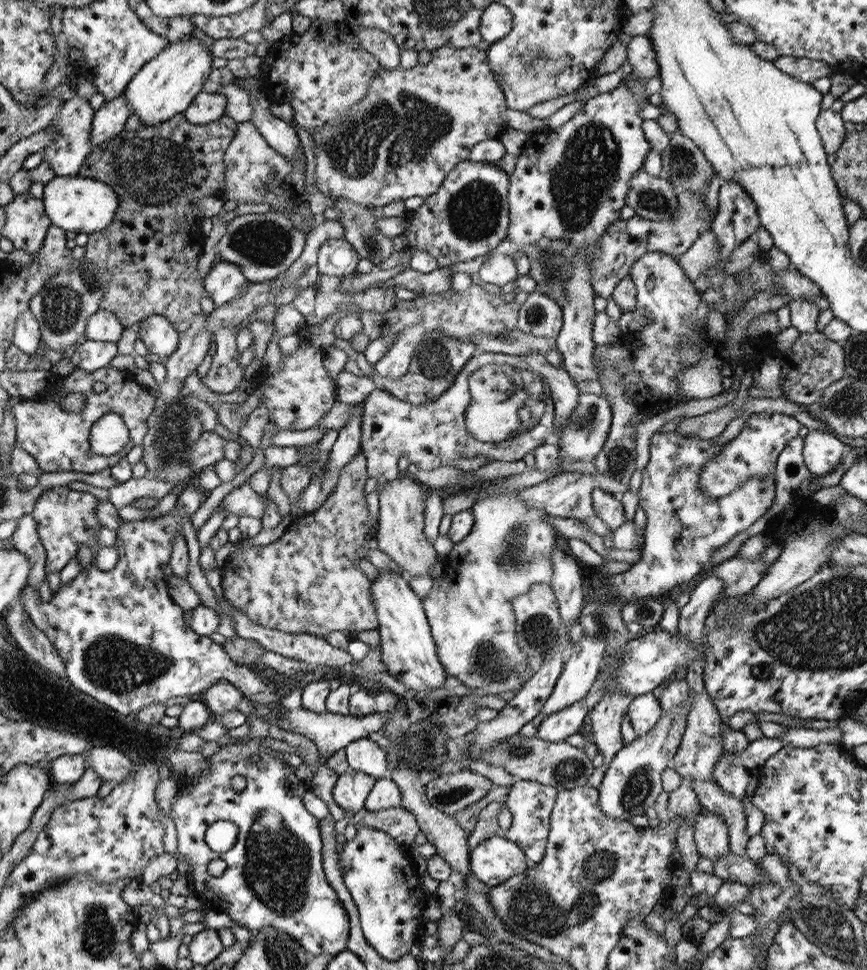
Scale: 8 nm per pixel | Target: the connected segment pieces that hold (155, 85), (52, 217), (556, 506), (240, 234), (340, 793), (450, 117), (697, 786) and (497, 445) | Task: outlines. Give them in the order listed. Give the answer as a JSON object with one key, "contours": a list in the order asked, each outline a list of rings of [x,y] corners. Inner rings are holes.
{"contours":[[[[183,37],[169,43],[143,64],[123,88],[125,103],[131,107],[131,114],[137,115],[141,124],[149,126],[182,113],[191,104],[191,100],[205,89],[207,76],[213,67],[211,63],[209,47],[197,38]]],[[[79,175],[54,176],[44,186],[41,186],[41,200],[50,225],[62,228],[65,232],[83,233],[87,236],[103,231],[103,228],[113,220],[117,206],[119,206],[115,192],[111,192],[107,184]]],[[[563,472],[560,474],[548,477],[543,482],[531,486],[531,488],[520,490],[516,492],[516,498],[519,502],[523,502],[527,508],[537,508],[543,510],[545,514],[559,518],[577,518],[587,522],[592,532],[598,534],[600,537],[607,535],[612,536],[605,523],[595,515],[593,507],[591,506],[591,494],[597,487],[594,477],[589,474],[574,472]]],[[[273,211],[235,217],[226,225],[225,234],[215,248],[217,260],[235,264],[248,282],[261,283],[285,273],[299,258],[303,246],[303,235],[286,217]]],[[[347,770],[337,777],[331,790],[332,799],[345,812],[355,814],[364,808],[364,800],[374,785],[373,779],[372,776],[363,775],[363,772]]],[[[447,45],[439,47],[434,51],[430,51],[430,60],[427,63],[417,63],[411,68],[397,66],[389,70],[380,66],[373,73],[373,77],[369,81],[369,87],[367,87],[367,92],[363,95],[362,99],[359,99],[359,102],[351,106],[349,113],[345,115],[345,119],[339,119],[337,123],[331,125],[323,123],[319,127],[319,131],[313,131],[312,140],[314,142],[315,158],[315,180],[313,180],[313,186],[323,196],[341,196],[341,198],[347,198],[347,200],[351,200],[351,203],[357,204],[358,206],[376,209],[396,200],[411,198],[411,196],[420,196],[422,198],[429,196],[439,188],[439,185],[443,182],[447,174],[449,174],[449,171],[458,162],[467,160],[469,149],[473,144],[483,142],[483,140],[495,139],[499,136],[499,133],[504,130],[501,122],[501,111],[505,109],[506,102],[503,92],[499,84],[497,84],[497,80],[495,80],[495,74],[491,72],[491,68],[487,64],[485,50],[477,49],[476,46],[455,48]]],[[[683,779],[682,784],[689,785],[695,791],[699,806],[723,820],[727,828],[730,850],[735,856],[746,858],[745,848],[750,836],[746,834],[742,801],[725,794],[725,790],[719,788],[715,782]]],[[[490,352],[476,353],[469,361],[461,367],[453,378],[452,383],[447,390],[443,391],[437,398],[427,400],[425,404],[414,404],[413,401],[399,400],[392,394],[389,394],[383,389],[374,388],[363,400],[363,414],[361,414],[361,440],[359,440],[359,450],[363,451],[365,457],[366,476],[375,478],[377,486],[385,485],[385,482],[397,478],[400,474],[397,471],[397,460],[403,456],[409,462],[417,465],[421,470],[435,470],[439,466],[451,466],[453,460],[465,460],[475,458],[475,456],[482,456],[485,460],[503,460],[503,462],[513,462],[513,460],[521,460],[527,452],[537,448],[539,444],[543,443],[544,438],[553,430],[553,407],[552,402],[546,396],[546,390],[549,388],[544,382],[539,372],[534,373],[528,370],[527,363],[523,362],[520,356],[511,356],[504,354],[493,354]]]]}

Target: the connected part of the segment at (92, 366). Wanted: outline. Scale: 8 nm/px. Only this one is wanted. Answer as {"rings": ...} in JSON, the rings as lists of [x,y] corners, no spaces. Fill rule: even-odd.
{"rings":[[[85,340],[76,348],[71,362],[75,368],[91,372],[107,367],[115,356],[118,356],[116,344]]]}

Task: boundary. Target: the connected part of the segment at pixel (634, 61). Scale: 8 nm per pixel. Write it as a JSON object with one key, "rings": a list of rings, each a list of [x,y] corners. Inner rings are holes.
{"rings":[[[649,35],[633,36],[625,46],[625,55],[633,76],[647,80],[657,74],[659,65],[657,65],[655,49]]]}

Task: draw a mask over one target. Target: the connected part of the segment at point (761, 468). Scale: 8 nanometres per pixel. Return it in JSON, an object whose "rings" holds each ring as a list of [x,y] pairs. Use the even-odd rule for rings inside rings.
{"rings":[[[771,411],[750,415],[737,436],[725,443],[723,449],[703,465],[699,473],[699,481],[697,481],[699,490],[705,497],[716,500],[728,496],[735,488],[739,488],[745,478],[755,478],[765,484],[764,481],[769,480],[769,476],[771,476],[769,486],[774,487],[777,454],[783,450],[785,445],[790,445],[793,440],[797,439],[797,430],[801,426],[794,416],[783,413]]]}

